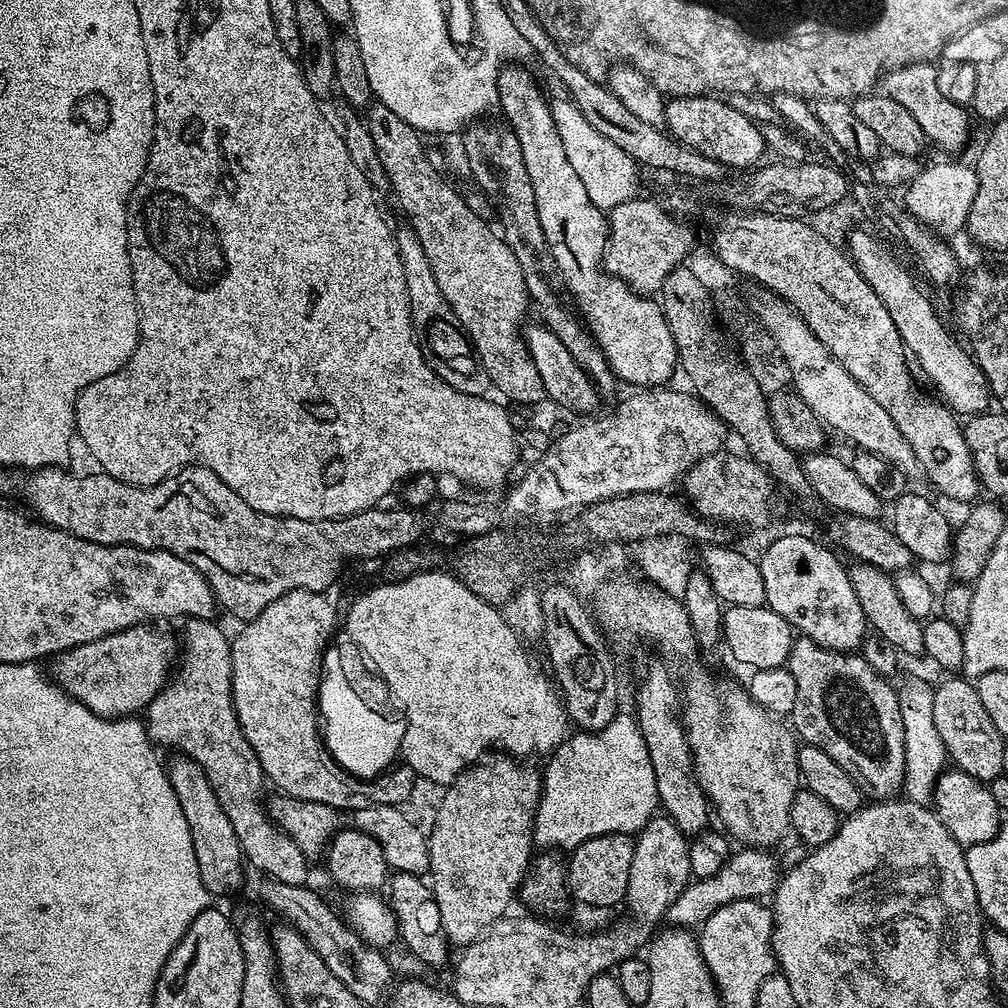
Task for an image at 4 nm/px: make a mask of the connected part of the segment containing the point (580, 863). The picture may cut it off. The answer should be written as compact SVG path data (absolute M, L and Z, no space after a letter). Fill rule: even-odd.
M627 832L602 834L571 849L567 857L568 891L571 899L592 908L612 908L628 894L630 862L634 858L635 839Z

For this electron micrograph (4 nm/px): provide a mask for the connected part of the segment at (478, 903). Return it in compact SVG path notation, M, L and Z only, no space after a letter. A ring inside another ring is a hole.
M496 758L493 764L477 762L467 768L452 784L443 789L440 809L432 832L427 833L430 866L428 872L432 899L442 914L442 930L449 945L467 946L480 939L493 924L503 920L508 908L517 899L524 873L534 859L532 825L536 823L536 811L540 801L542 776L539 771L527 768L527 763L512 758Z

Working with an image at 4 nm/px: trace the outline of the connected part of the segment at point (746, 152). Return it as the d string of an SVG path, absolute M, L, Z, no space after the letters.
M712 94L673 96L665 103L664 109L664 122L669 136L698 150L698 154L706 154L706 158L714 158L714 162L724 165L725 169L751 169L765 159L763 156L766 156L766 149L761 125L746 118L746 114L734 110L734 106L730 106L727 99L717 98Z

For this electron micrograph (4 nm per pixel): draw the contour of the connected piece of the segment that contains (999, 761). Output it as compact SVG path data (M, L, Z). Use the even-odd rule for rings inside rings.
M968 678L944 679L948 680L937 683L934 688L934 726L942 737L942 746L946 746L949 761L975 780L991 782L1005 775L1003 748L1006 740L998 726L990 722L990 714L986 714L986 706L982 706L982 698L978 698L975 683Z

